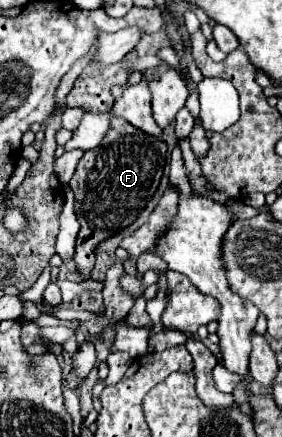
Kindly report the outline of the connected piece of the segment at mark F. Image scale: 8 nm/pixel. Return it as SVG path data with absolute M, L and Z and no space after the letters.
M113 115L101 145L83 153L75 175L69 181L75 193L75 215L81 223L75 263L83 279L89 279L99 243L127 229L155 195L165 167L165 153L167 145L161 139L141 133L125 119Z

